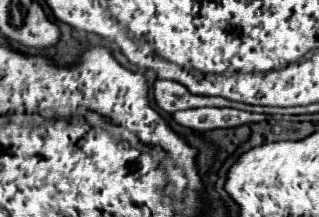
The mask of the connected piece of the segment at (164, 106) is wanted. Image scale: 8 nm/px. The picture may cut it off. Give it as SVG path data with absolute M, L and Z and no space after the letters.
M155 80L153 84L153 96L157 106L163 112L177 112L177 110L189 110L189 108L201 108L201 106L229 106L231 100L225 98L211 98L211 96L195 96L179 82L171 80Z

